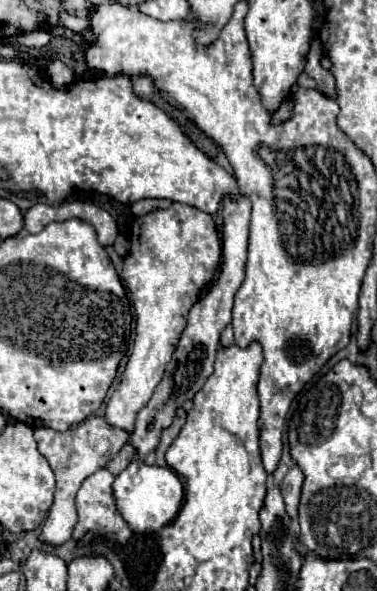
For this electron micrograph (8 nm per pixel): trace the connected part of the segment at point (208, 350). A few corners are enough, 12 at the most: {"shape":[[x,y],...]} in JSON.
{"shape":[[250,201],[222,205],[222,265],[188,313],[172,361],[138,413],[144,461],[214,373],[220,333],[244,281]]}

